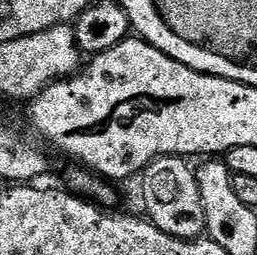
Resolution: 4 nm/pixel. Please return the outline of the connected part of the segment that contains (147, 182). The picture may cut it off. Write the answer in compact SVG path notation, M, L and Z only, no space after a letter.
M160 155L142 168L142 203L146 206L145 218L164 233L181 239L196 239L206 230L206 218L194 176L195 168L186 163L189 162L177 155Z

